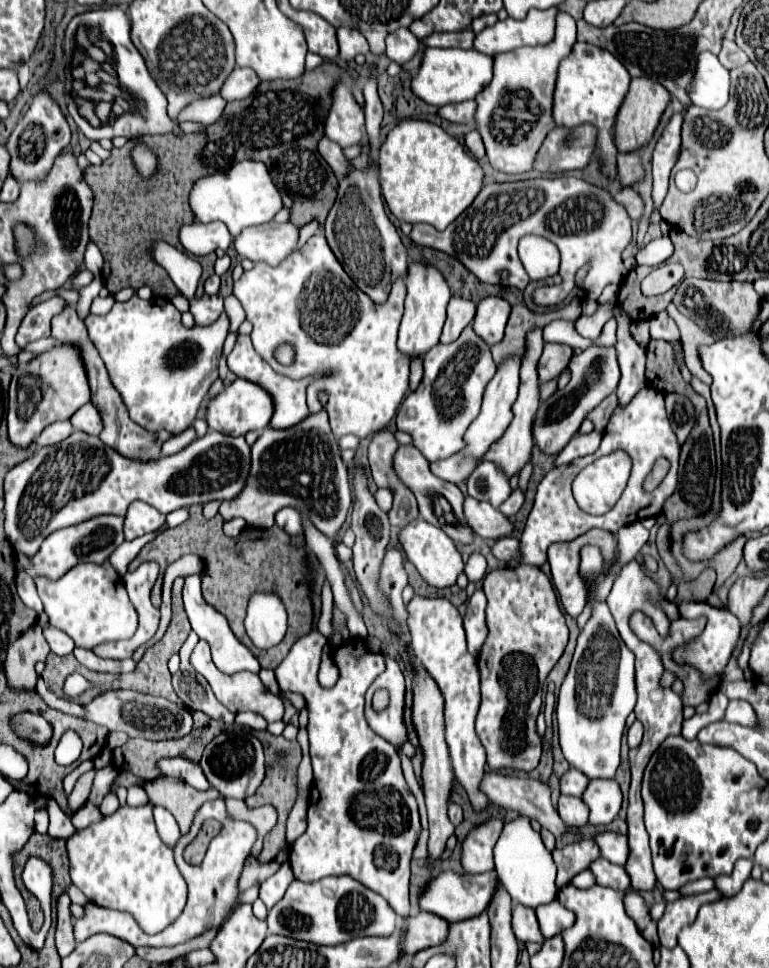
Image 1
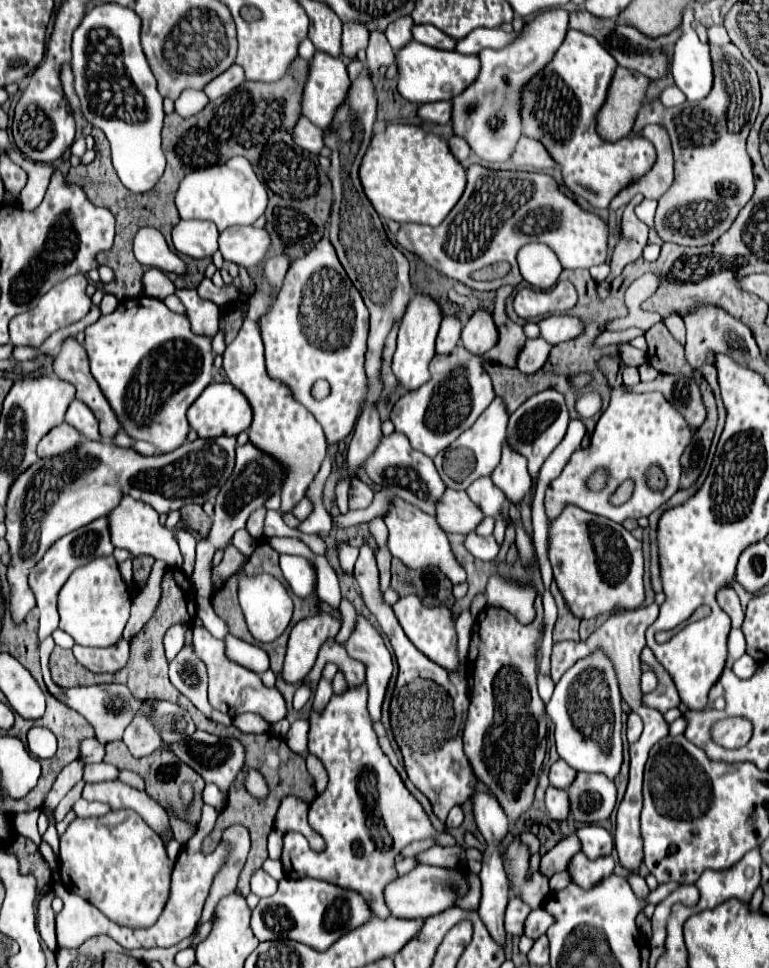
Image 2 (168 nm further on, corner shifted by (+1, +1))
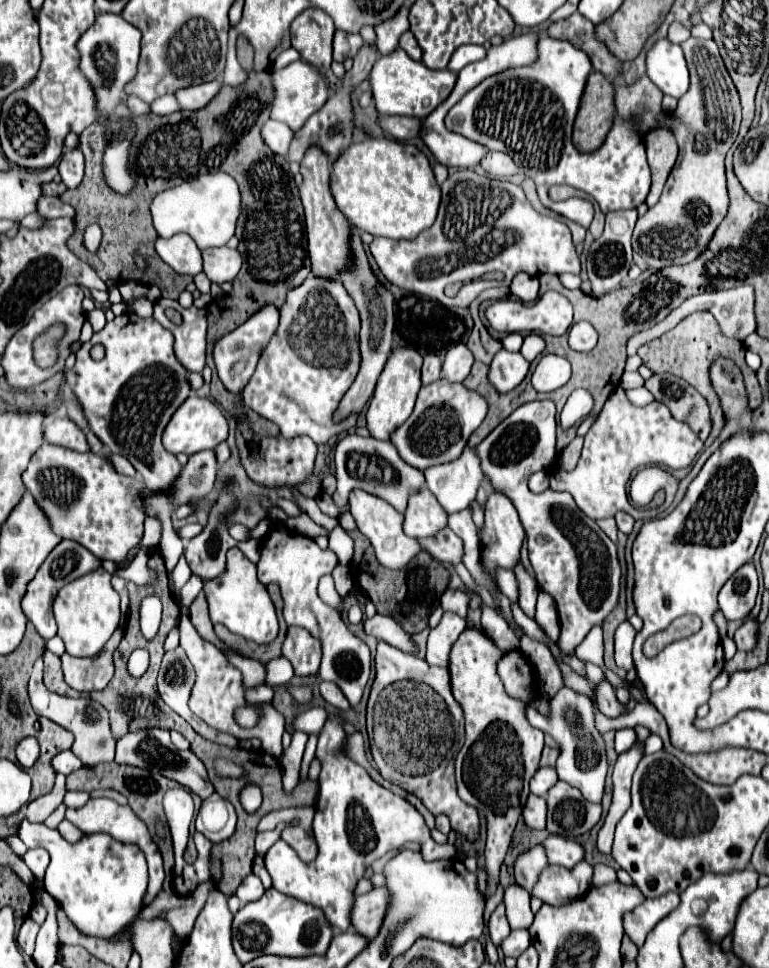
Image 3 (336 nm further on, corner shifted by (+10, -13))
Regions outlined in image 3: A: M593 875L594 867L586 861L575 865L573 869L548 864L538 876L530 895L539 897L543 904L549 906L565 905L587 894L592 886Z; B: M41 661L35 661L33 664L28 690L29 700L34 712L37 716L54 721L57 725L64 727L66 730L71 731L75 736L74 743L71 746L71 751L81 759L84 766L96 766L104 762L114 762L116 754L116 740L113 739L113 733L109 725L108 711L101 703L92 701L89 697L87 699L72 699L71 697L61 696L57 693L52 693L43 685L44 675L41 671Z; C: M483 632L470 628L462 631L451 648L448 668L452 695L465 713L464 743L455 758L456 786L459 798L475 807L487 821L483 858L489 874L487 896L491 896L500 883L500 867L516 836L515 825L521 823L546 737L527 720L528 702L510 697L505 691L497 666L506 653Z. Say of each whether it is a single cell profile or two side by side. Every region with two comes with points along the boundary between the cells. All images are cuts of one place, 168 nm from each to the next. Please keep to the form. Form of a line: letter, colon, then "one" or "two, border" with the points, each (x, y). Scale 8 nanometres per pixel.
A: one
B: one
C: one

